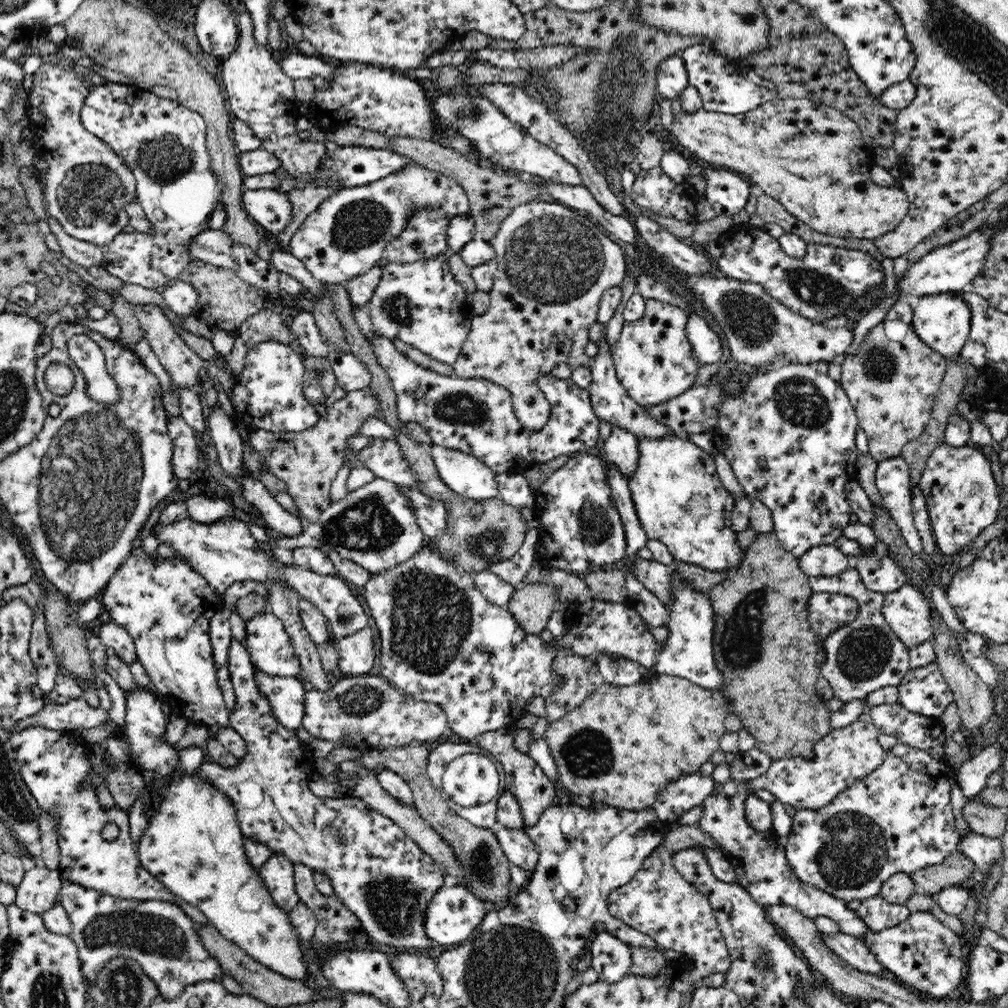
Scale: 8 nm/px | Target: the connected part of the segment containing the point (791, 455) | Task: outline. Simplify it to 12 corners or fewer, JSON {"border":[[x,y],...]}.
{"border":[[829,361],[743,378],[720,452],[794,557],[850,525],[859,422]]}

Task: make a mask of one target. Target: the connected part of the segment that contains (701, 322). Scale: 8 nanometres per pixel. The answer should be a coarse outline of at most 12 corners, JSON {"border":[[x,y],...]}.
{"border":[[703,317],[685,333],[700,365],[719,362],[721,340]]}

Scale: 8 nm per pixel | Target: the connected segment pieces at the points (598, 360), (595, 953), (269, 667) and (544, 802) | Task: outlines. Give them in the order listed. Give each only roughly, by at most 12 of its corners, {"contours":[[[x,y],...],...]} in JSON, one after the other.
{"contours":[[[600,338],[588,392],[596,416],[640,438],[675,436],[618,380]],[[602,928],[591,942],[599,980],[631,974],[630,947]],[[267,609],[245,622],[245,649],[260,672],[298,677],[283,623]],[[506,727],[473,743],[498,759],[527,828],[555,804],[556,788]]]}

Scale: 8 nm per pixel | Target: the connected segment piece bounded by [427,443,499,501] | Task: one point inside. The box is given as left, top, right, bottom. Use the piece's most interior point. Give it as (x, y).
(466, 475)

